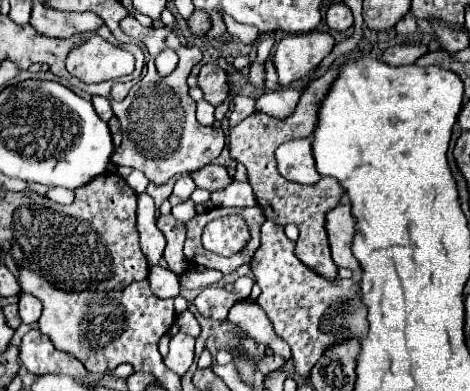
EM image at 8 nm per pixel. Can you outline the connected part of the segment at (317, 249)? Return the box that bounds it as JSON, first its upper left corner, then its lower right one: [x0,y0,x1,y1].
[230,67,344,281]

